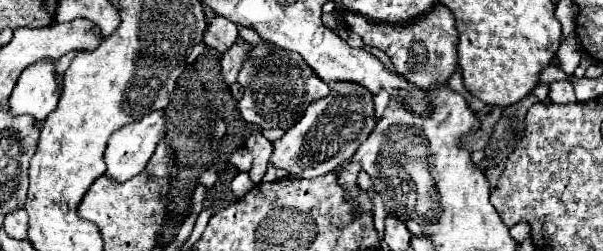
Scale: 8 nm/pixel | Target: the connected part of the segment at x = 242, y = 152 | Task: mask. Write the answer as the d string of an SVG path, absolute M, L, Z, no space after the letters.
M239 149L237 153L231 155L231 163L233 163L239 171L249 171L249 169L251 169L251 161L253 161L253 157L251 157L251 153L249 153L247 149Z

